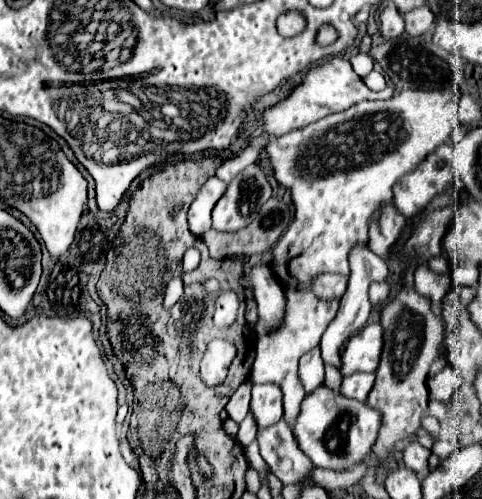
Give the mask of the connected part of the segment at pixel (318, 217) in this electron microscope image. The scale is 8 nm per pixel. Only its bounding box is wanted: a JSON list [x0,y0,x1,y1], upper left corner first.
[251,88,459,424]

